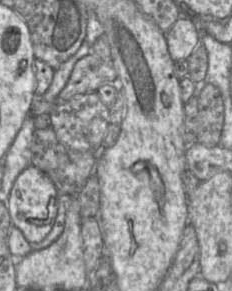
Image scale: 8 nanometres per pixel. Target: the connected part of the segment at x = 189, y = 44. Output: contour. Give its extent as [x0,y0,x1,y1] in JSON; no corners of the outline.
[165,16,201,61]

